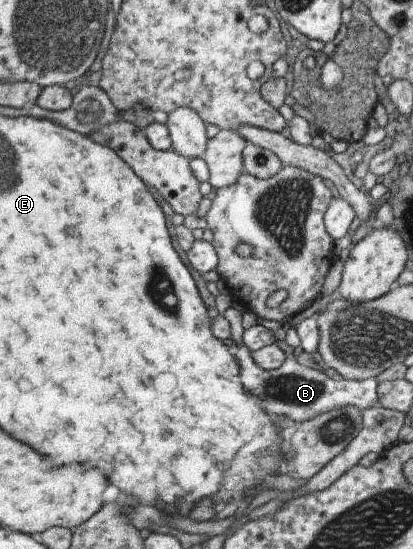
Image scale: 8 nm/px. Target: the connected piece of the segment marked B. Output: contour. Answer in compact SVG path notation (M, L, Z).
M227 307L221 315L229 321L229 331L231 331L229 338L235 343L235 347L230 350L237 367L239 367L239 382L249 395L259 397L259 405L261 405L261 409L265 409L265 413L285 415L285 417L301 423L315 415L325 413L325 411L337 409L337 407L353 405L357 409L365 410L377 405L377 382L373 377L361 380L331 379L320 371L303 367L293 358L293 348L287 345L283 338L275 341L275 344L285 353L284 363L269 371L259 369L259 366L255 365L251 359L251 352L241 341L244 331L241 326L242 312Z

